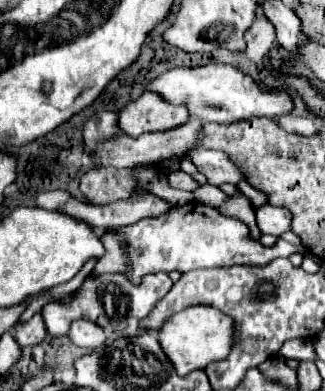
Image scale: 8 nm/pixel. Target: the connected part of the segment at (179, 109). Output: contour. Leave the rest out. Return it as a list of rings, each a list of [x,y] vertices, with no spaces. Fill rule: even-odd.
[[[146,92],[120,110],[118,116],[120,128],[136,138],[144,132],[162,132],[182,126],[190,118],[190,110],[186,110],[186,106],[170,106],[170,102],[162,102],[158,94]]]

